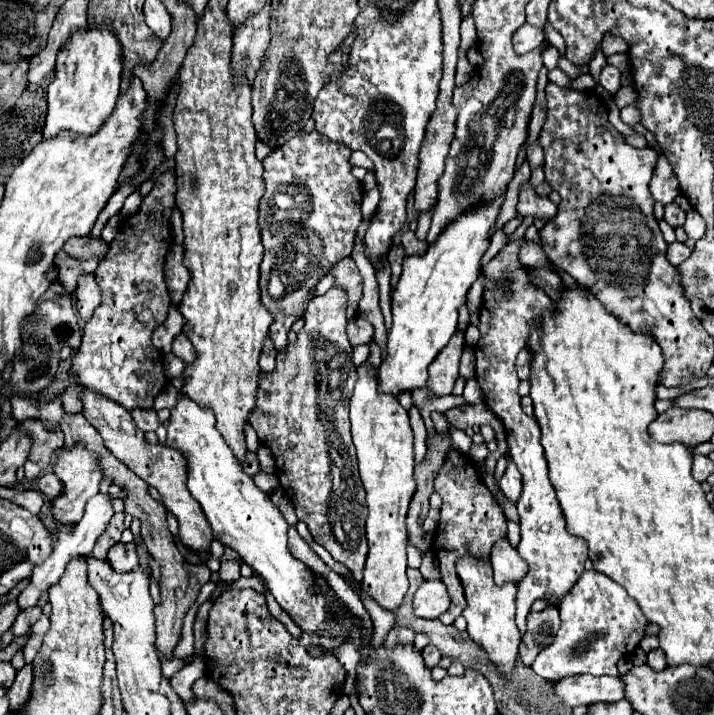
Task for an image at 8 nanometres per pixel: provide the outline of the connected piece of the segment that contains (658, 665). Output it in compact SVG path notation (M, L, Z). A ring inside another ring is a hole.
M661 648L651 650L651 652L647 654L647 666L651 666L653 670L663 670L663 668L667 666L667 662L665 662L665 654L661 652Z

